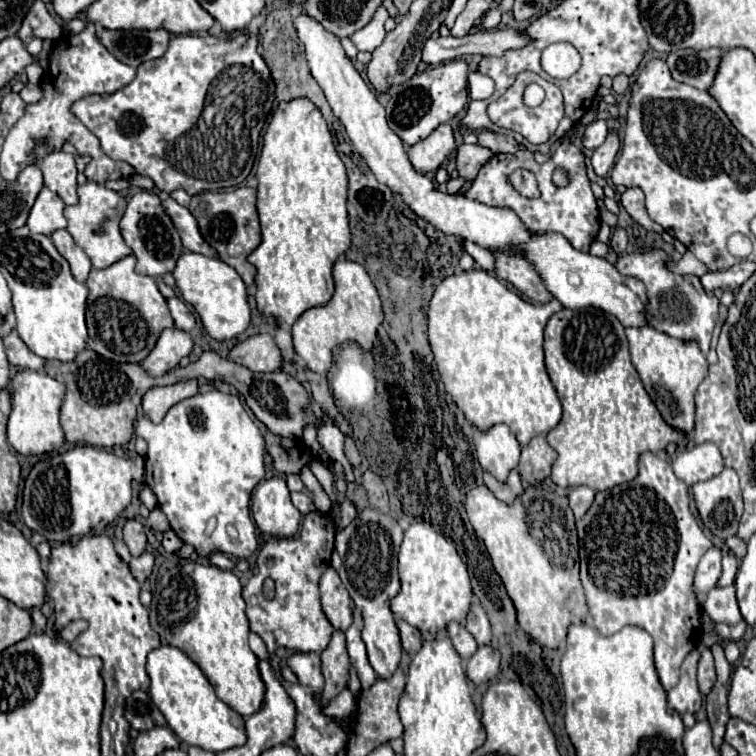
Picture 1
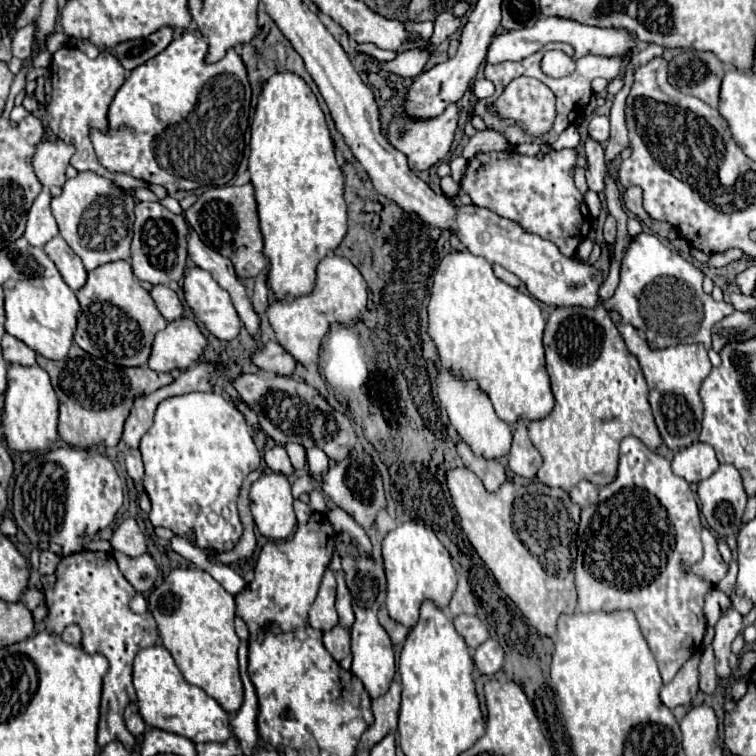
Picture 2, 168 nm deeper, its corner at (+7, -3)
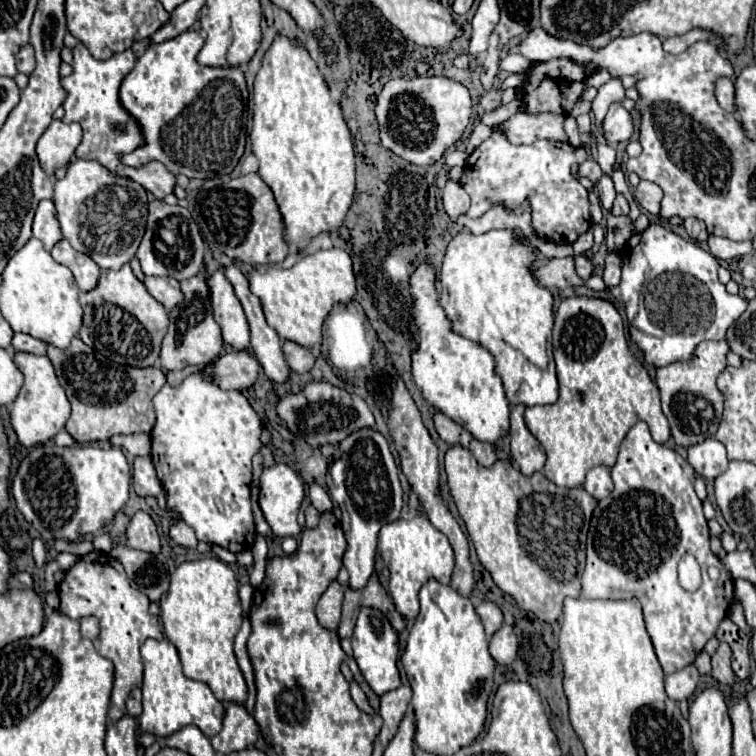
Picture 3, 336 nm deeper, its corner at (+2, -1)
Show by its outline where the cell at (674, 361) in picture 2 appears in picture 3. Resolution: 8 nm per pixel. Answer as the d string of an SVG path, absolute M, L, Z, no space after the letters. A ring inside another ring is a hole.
M724 340L700 342L690 360L660 366L656 370L656 384L662 396L662 412L670 422L676 446L688 448L714 436L716 426L720 424L722 402L724 402L724 398L720 398L720 390L716 390L716 378L726 368L726 354L728 354L728 344Z

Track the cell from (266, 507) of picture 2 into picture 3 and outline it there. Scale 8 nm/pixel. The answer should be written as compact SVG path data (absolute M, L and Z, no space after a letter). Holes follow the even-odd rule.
M274 464L272 468L266 468L260 476L260 496L258 504L262 508L262 514L266 522L270 524L274 536L284 538L284 536L298 536L302 532L302 526L298 524L298 510L304 500L304 484L300 476L286 464Z

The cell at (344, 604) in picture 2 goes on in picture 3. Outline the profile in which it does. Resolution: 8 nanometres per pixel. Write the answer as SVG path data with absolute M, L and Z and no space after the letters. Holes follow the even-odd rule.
M372 428L350 434L338 446L338 456L330 464L330 478L330 496L334 502L338 502L342 510L342 530L348 544L344 552L344 566L350 574L348 588L360 590L368 584L374 572L376 538L380 528L392 520L398 520L402 510L398 468L394 464L386 438Z

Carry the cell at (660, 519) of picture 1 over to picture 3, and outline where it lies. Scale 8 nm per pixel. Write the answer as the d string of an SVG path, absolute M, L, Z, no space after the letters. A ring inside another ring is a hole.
M638 422L636 426L630 428L630 432L626 434L624 442L622 442L622 448L620 448L620 454L618 454L618 462L614 464L612 468L612 482L614 482L614 490L608 498L600 500L594 514L592 514L592 520L590 520L590 532L588 532L588 542L586 542L586 568L584 568L584 574L582 574L582 598L588 598L588 600L630 600L630 598L638 598L640 604L642 604L642 610L644 610L644 620L646 620L646 630L652 638L652 644L654 644L654 650L656 650L656 656L662 664L662 670L664 674L674 674L678 670L682 670L684 666L692 664L694 658L698 656L698 652L702 652L704 644L714 636L718 624L728 616L728 604L732 602L734 598L734 580L732 576L724 570L722 562L718 560L716 554L712 554L710 550L710 534L708 534L708 524L706 524L706 518L702 514L702 502L700 498L696 496L694 492L694 480L696 480L696 474L692 470L692 466L672 448L666 448L664 444L658 444L652 440L650 436L650 430L646 426L646 422ZM682 554L692 554L700 568L702 568L702 586L696 590L696 592L686 592L680 582L678 582L678 574L676 574L676 566L678 566L678 560L682 558Z

